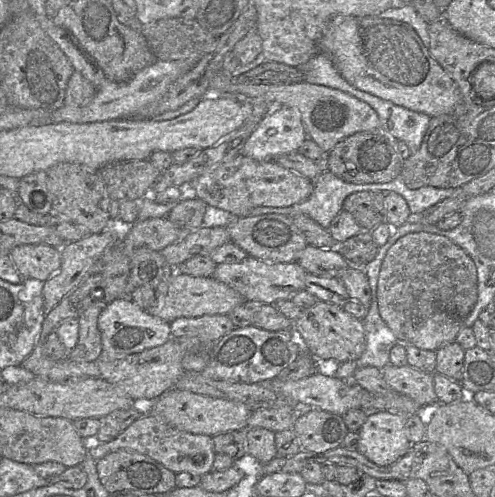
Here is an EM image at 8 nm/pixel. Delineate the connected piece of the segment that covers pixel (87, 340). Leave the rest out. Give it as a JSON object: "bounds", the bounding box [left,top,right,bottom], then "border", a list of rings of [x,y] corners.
{"bounds":[67,305,103,362],"border":[[[92,305],[79,317],[78,343],[67,358],[77,362],[95,362],[100,358],[103,349],[98,317],[102,310],[102,307]]]}

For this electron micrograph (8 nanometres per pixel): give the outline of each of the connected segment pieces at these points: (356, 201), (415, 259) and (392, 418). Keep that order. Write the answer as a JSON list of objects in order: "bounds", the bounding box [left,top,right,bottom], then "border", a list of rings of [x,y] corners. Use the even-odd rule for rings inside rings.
[{"bounds":[343,191,389,232],"border":[[[362,191],[352,193],[343,202],[343,210],[349,212],[360,228],[372,232],[386,222],[385,194],[389,191]]]},{"bounds":[377,233,478,345],"border":[[[409,233],[388,250],[377,285],[379,314],[398,342],[412,345],[415,330],[437,312],[464,320],[478,299],[477,268],[471,257],[445,236]]]},{"bounds":[357,412,411,466],"border":[[[368,412],[367,419],[359,430],[357,451],[379,466],[388,466],[396,462],[411,447],[405,433],[405,417],[397,412]]]}]

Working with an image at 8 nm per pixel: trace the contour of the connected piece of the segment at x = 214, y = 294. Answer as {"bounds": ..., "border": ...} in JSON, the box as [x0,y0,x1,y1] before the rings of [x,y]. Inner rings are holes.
{"bounds":[148,271,247,323],"border":[[[177,271],[155,290],[155,297],[156,303],[148,312],[168,323],[177,318],[227,315],[235,307],[247,302],[239,292],[213,277],[195,277]]]}

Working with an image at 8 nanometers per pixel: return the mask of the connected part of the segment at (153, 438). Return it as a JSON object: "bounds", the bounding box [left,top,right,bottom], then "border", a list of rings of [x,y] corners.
{"bounds":[88,413,216,476],"border":[[[147,413],[134,421],[114,440],[107,443],[88,443],[88,452],[95,461],[118,450],[132,450],[144,454],[175,474],[188,472],[199,476],[203,476],[213,470],[213,462],[216,455],[213,437],[181,431]]]}

